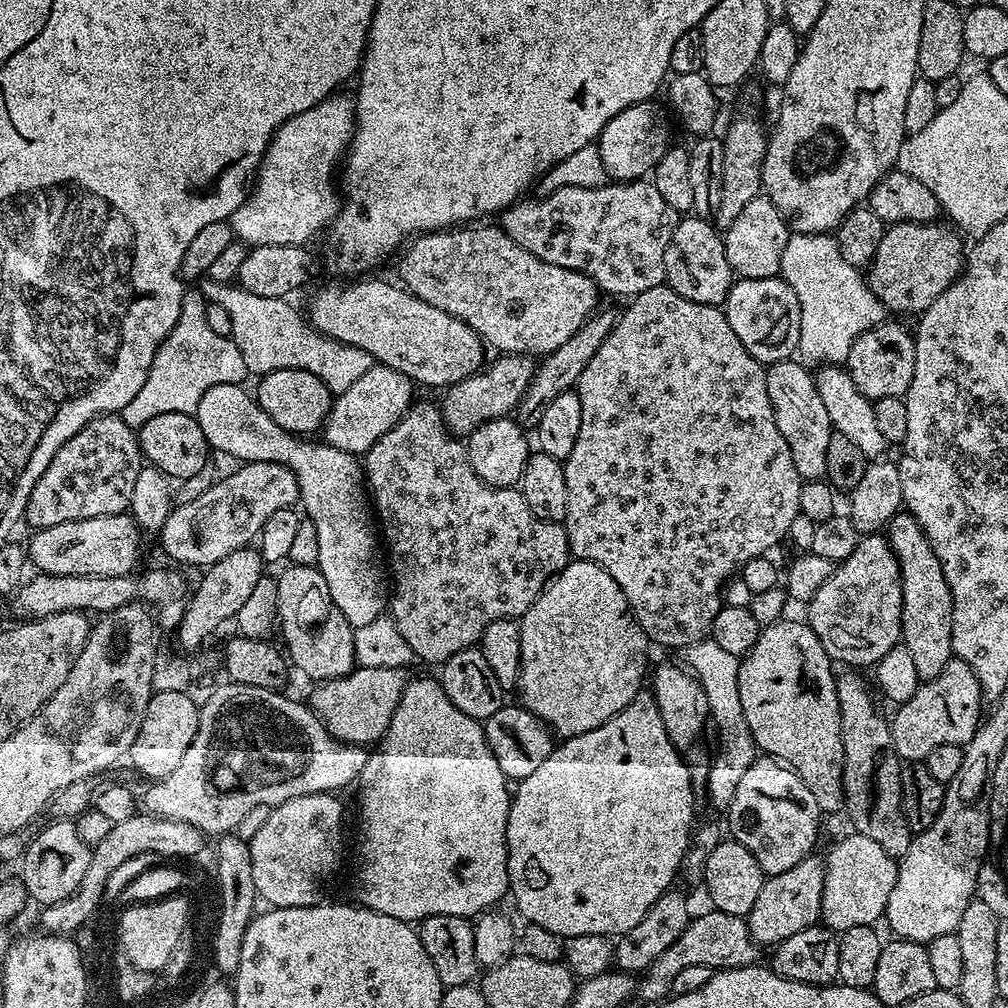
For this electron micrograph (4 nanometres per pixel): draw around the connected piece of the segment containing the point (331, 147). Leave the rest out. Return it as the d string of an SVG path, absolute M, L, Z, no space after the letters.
M341 94L327 96L318 106L310 106L297 116L291 116L272 136L268 149L260 160L254 177L254 190L234 210L230 217L233 237L245 246L286 246L287 244L307 245L316 235L323 233L335 220L342 203L338 188L332 185L332 175L337 175L338 165L343 161L352 133L356 130L356 109L353 101Z

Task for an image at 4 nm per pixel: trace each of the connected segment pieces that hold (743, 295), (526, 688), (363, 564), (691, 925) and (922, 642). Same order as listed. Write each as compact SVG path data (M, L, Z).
M782 277L740 278L733 283L722 311L726 322L738 334L738 342L750 350L759 364L777 364L791 359L798 350L801 312L796 293Z
M569 559L568 565L548 581L547 586L542 589L538 598L530 606L530 610L526 610L524 615L519 617L518 623L520 641L522 642L520 676L516 680L516 688L518 693L520 692L519 703L526 711L534 713L542 723L547 724L557 737L567 738L586 734L586 730L598 730L598 726L602 726L602 722L610 722L610 718L614 718L614 714L618 714L623 708L630 706L632 699L641 692L643 684L640 683L643 682L644 671L648 668L650 641L648 635L640 629L640 625L632 617L626 602L626 594L622 594L622 590L618 590L618 582L614 582L614 578L610 578L610 574L606 574L606 570L602 570L602 566L585 560Z
M224 384L219 385L216 388L210 388L206 390L205 396L201 399L200 404L197 406L197 410L194 413L197 420L200 421L202 426L202 434L206 434L206 442L209 449L215 450L216 448L220 452L225 452L228 456L233 456L236 462L247 462L249 460L257 460L258 462L278 462L279 464L285 464L288 469L294 474L294 478L298 478L298 490L300 491L299 503L304 504L307 519L314 522L314 530L318 530L318 567L322 578L326 578L326 586L330 586L330 598L334 598L334 606L338 606L338 610L342 610L342 614L346 618L346 622L350 622L353 629L366 626L370 622L374 622L374 618L385 615L386 609L390 604L390 572L386 567L385 557L382 555L382 544L378 539L378 524L374 519L373 509L370 507L370 496L366 491L366 481L364 479L364 470L361 461L357 459L355 455L346 450L338 450L334 446L325 444L323 442L317 442L312 438L301 438L297 433L287 432L282 426L278 426L274 422L274 418L270 418L270 414L266 414L266 410L260 408L259 402L257 402L255 395L243 392L244 388L239 384Z
M715 910L707 911L696 914L701 914L701 916L693 915L688 921L686 930L678 934L678 942L674 942L674 946L662 950L662 954L654 958L654 962L646 969L639 981L639 999L663 1001L672 991L674 977L686 966L706 966L719 970L721 968L745 968L747 964L756 964L759 961L761 949L753 940L745 917Z
M893 516L886 528L886 539L900 564L902 642L914 657L921 681L933 680L942 674L946 662L954 658L950 586L946 586L946 574L942 574L942 562L938 562L938 554L934 554L926 534L912 516Z

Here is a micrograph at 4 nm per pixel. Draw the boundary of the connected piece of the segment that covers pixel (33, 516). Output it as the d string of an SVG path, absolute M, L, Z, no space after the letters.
M120 414L95 416L60 447L54 458L50 458L50 466L42 470L42 478L38 478L34 490L30 490L23 519L29 520L33 524L31 527L39 530L62 522L128 512L141 467L140 441L134 429L123 421Z

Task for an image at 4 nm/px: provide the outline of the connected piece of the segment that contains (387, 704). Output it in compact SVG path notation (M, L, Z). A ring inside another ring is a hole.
M355 667L349 676L317 683L312 692L310 707L328 728L335 740L357 746L375 745L384 739L386 730L398 710L398 702L409 677L402 668Z

